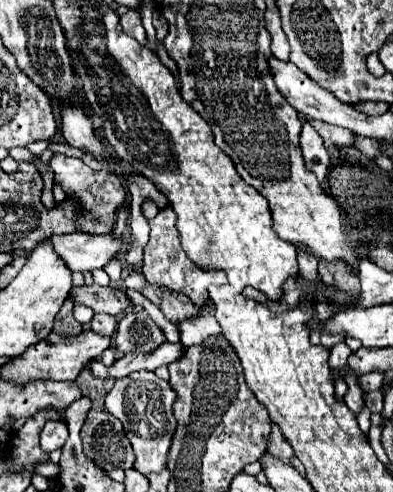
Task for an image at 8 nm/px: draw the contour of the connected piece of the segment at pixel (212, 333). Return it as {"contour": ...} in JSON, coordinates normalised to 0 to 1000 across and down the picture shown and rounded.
{"contour":[[[522,620],[522,636],[496,648],[471,648],[455,657],[461,673],[461,697],[466,701],[506,701],[522,697],[537,685],[557,685],[567,673],[547,648],[547,628],[542,620]]]}

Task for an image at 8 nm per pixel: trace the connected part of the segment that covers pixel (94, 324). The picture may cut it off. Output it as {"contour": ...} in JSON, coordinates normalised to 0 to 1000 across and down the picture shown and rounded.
{"contour":[[[242,640],[237,652],[232,652],[232,669],[247,677],[247,681],[262,681],[262,685],[288,685],[293,681],[293,665],[298,665],[298,648],[288,640]]]}

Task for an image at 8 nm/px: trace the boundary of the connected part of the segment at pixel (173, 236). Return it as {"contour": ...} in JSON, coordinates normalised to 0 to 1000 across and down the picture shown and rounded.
{"contour":[[[430,417],[405,425],[405,437],[394,437],[394,445],[379,445],[384,486],[369,502],[369,526],[364,526],[359,551],[379,575],[405,575],[435,591],[471,596],[501,624],[517,624],[522,608],[532,604],[527,583],[542,575],[567,579],[578,567],[567,551],[517,551],[517,543],[501,543],[501,535],[486,535],[486,526],[461,502],[461,486],[455,486],[455,470],[445,453],[450,453],[450,437]]]}

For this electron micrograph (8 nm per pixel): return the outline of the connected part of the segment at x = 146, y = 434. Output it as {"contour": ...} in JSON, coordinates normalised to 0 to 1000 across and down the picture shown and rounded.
{"contour":[[[344,754],[323,766],[293,774],[293,787],[272,799],[267,823],[282,843],[303,848],[318,884],[344,917],[344,953],[364,965],[405,961],[425,949],[425,925],[435,913],[435,892],[445,884],[445,843],[440,843],[445,795],[430,774],[405,770],[389,754]]]}

